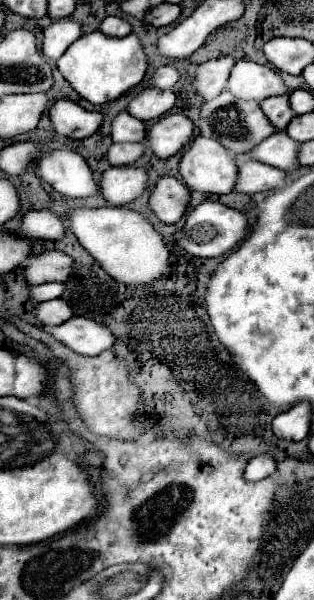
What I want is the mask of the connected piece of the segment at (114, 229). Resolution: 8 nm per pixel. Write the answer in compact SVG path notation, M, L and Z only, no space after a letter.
M104 206L98 210L76 208L70 210L68 220L78 242L112 278L120 280L122 284L148 284L166 272L170 250L166 248L158 230L140 212L116 206Z

